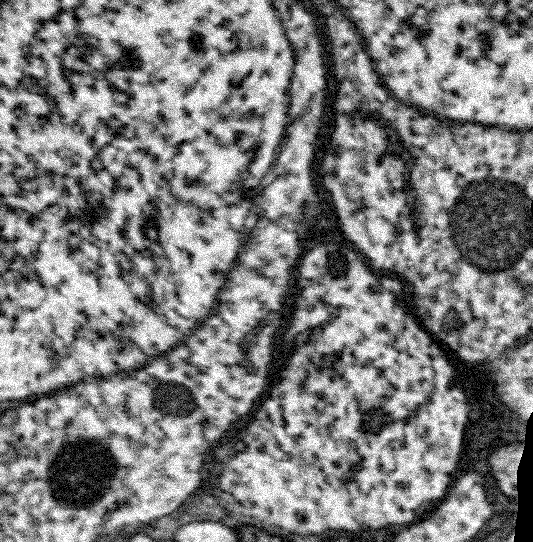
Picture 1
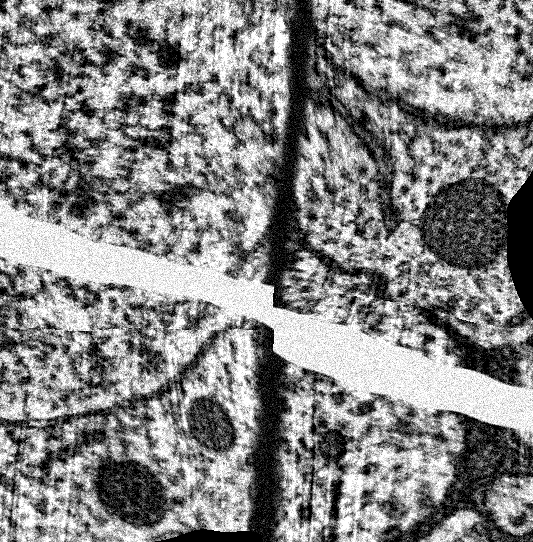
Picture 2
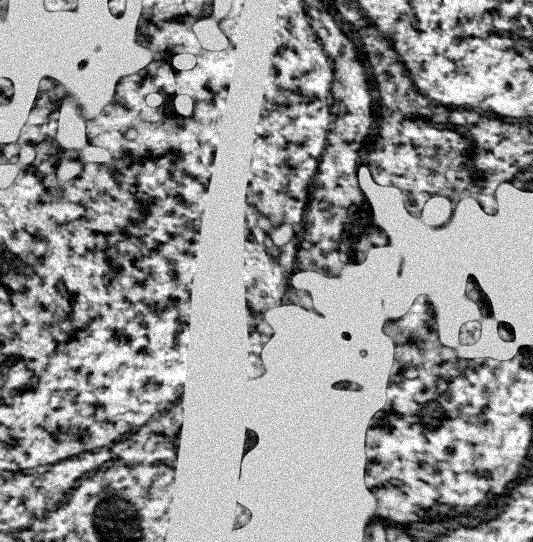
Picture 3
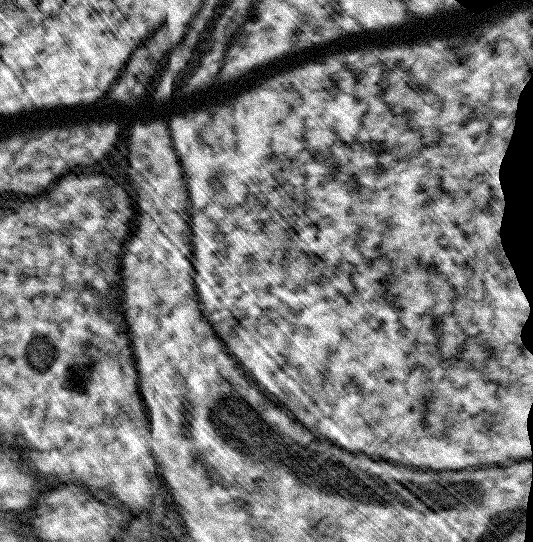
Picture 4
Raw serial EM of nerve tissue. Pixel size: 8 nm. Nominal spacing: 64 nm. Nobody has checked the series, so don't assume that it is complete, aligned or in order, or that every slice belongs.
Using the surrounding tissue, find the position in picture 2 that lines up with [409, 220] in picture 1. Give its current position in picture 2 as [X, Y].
[377, 230]

